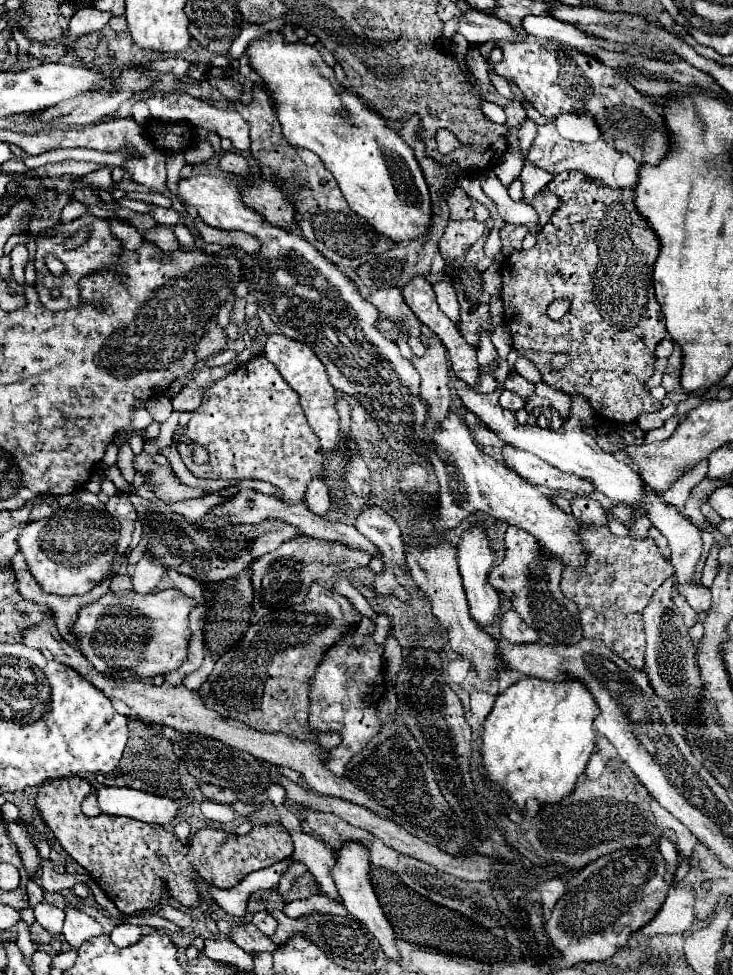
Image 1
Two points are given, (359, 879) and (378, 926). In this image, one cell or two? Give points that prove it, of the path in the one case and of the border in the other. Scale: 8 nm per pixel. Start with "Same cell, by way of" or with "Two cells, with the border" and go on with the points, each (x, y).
Same cell, by way of (365, 887)

